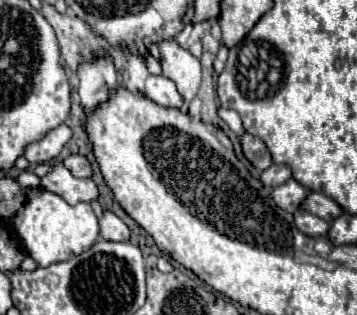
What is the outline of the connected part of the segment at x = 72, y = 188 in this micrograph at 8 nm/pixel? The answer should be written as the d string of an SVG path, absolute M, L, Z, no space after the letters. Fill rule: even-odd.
M56 162L52 170L40 178L40 188L62 196L68 204L90 202L98 198L96 184L90 178L74 178L70 170L62 166L62 162Z

